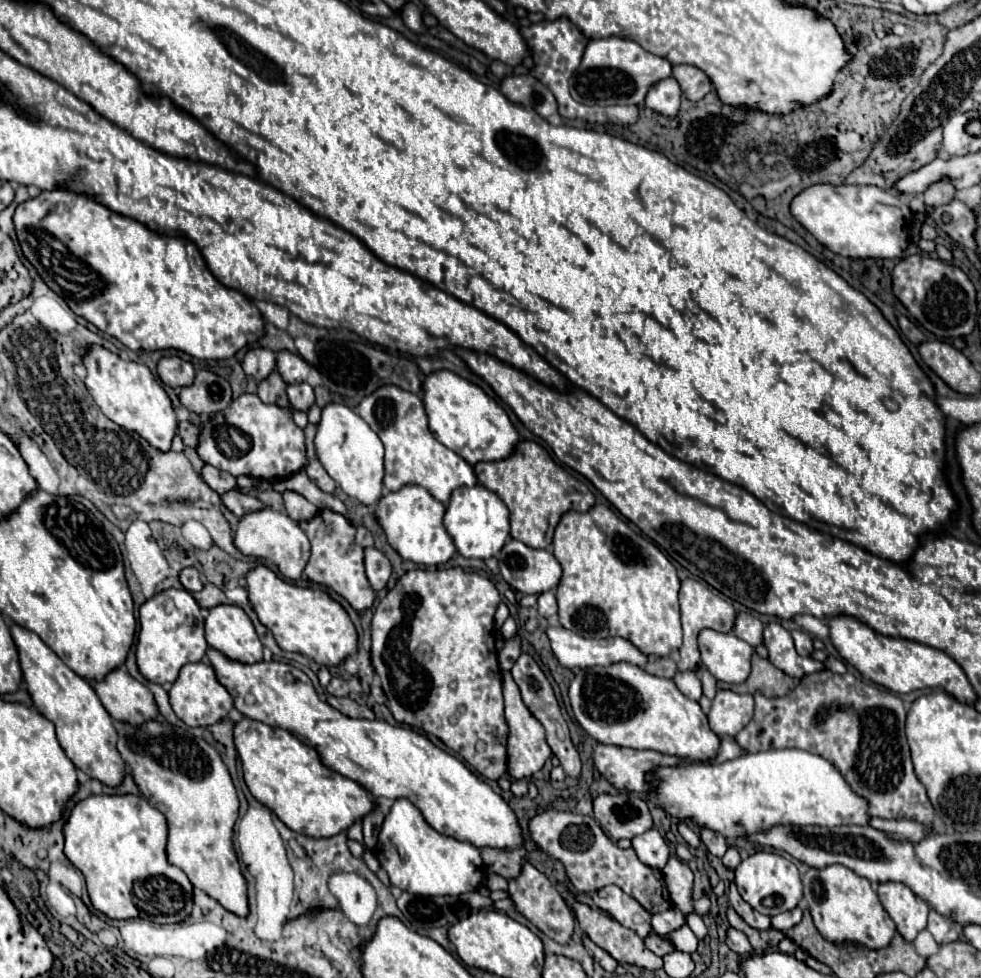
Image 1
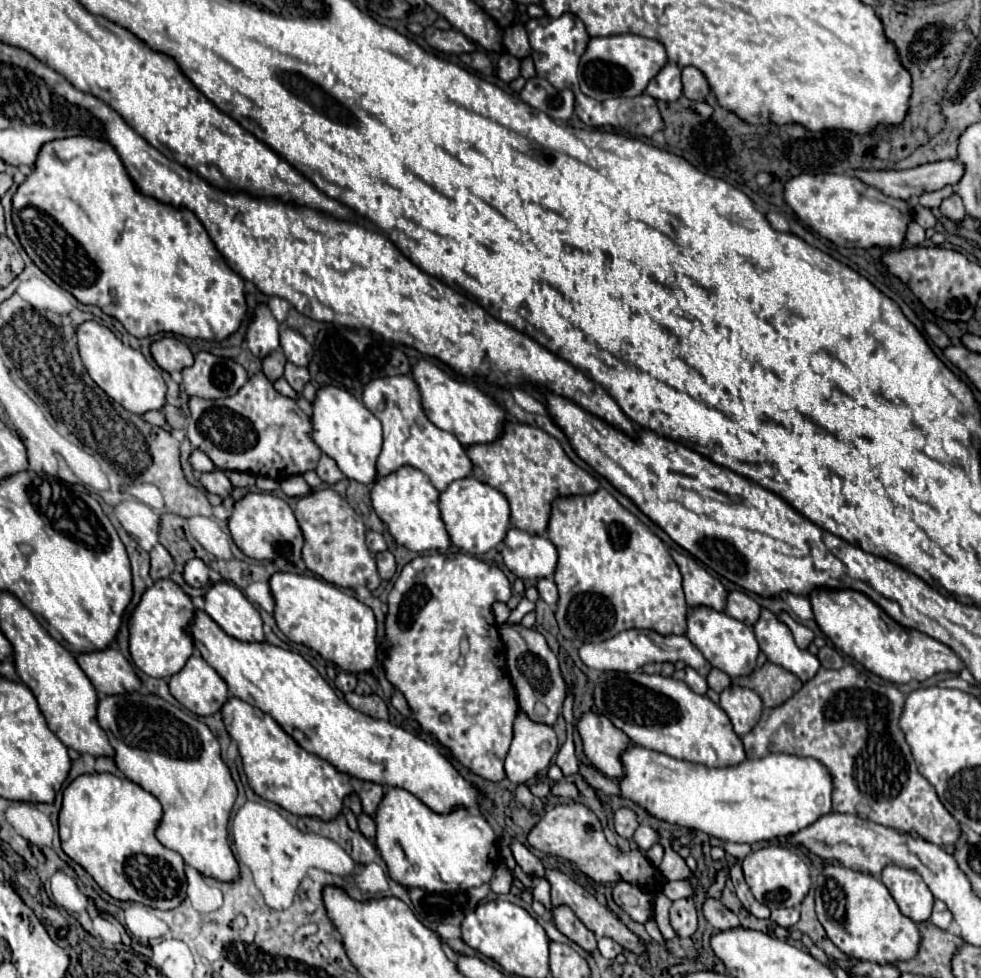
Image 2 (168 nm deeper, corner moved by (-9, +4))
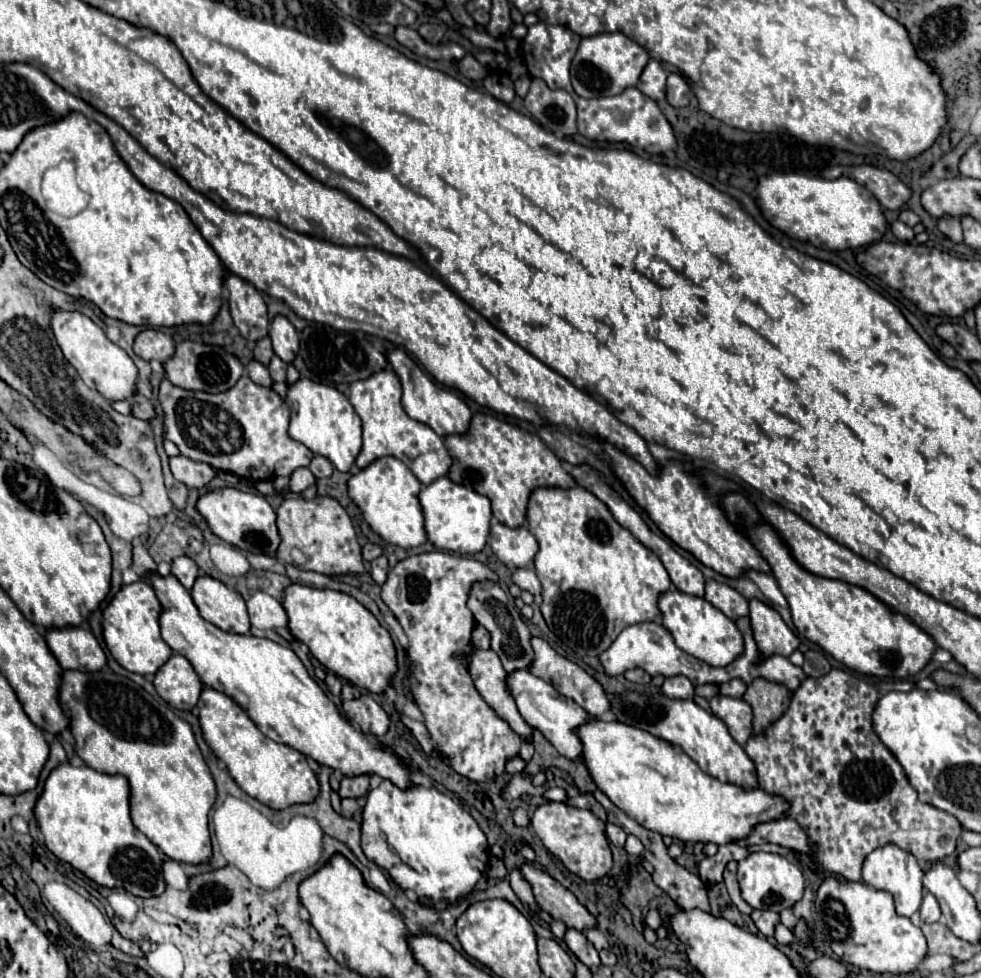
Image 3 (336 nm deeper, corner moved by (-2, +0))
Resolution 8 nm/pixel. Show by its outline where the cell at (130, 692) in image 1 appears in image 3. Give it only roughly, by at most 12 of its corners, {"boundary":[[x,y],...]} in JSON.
{"boundary":[[47,629],[63,669],[103,669],[107,659],[91,631]]}

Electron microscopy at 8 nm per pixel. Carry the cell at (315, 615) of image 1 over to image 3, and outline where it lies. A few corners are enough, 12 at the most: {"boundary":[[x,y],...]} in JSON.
{"boundary":[[293,583],[289,631],[331,673],[385,693],[391,635],[351,595]]}

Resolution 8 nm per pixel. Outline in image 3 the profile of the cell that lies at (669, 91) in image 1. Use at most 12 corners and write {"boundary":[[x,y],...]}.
{"boundary":[[649,59],[637,87],[651,99],[665,99],[667,71]]}

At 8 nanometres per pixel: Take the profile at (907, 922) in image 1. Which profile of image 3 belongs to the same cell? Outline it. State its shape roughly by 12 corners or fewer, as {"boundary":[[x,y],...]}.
{"boundary":[[893,843],[865,857],[861,879],[889,891],[911,917],[923,899],[923,869]]}

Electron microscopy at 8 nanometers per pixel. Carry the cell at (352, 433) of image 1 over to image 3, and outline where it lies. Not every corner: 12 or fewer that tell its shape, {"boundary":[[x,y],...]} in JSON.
{"boundary":[[287,385],[289,435],[349,471],[361,421],[335,387]]}

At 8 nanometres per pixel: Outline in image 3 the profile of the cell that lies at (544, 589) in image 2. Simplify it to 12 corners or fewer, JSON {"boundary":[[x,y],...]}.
{"boundary":[[513,569],[511,581],[521,589],[541,595],[535,569]]}

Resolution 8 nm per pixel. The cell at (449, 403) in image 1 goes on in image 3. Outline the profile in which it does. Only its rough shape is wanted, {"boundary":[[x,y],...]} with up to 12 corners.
{"boundary":[[387,353],[411,419],[437,435],[465,433],[471,411],[409,355]]}

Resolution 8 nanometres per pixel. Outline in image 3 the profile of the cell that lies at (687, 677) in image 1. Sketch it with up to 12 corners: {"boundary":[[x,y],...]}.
{"boundary":[[683,675],[665,679],[671,699],[693,699],[693,685]]}

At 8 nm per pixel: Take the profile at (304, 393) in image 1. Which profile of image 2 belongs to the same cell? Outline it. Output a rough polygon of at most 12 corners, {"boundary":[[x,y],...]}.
{"boundary":[[286,365],[284,379],[290,387],[302,393],[310,381],[308,369]]}

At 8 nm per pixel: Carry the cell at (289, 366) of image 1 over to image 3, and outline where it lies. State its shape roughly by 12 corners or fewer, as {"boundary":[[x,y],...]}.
{"boundary":[[283,315],[271,321],[275,355],[291,363],[299,351],[295,327]]}

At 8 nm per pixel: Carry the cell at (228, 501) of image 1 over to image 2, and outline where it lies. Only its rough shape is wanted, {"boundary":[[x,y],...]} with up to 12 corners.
{"boundary":[[222,471],[200,475],[206,491],[230,497],[232,483]]}

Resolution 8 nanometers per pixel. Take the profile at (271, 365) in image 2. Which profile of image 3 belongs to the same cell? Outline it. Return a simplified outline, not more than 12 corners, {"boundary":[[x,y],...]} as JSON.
{"boundary":[[259,339],[255,359],[269,365],[273,357],[271,339]]}

